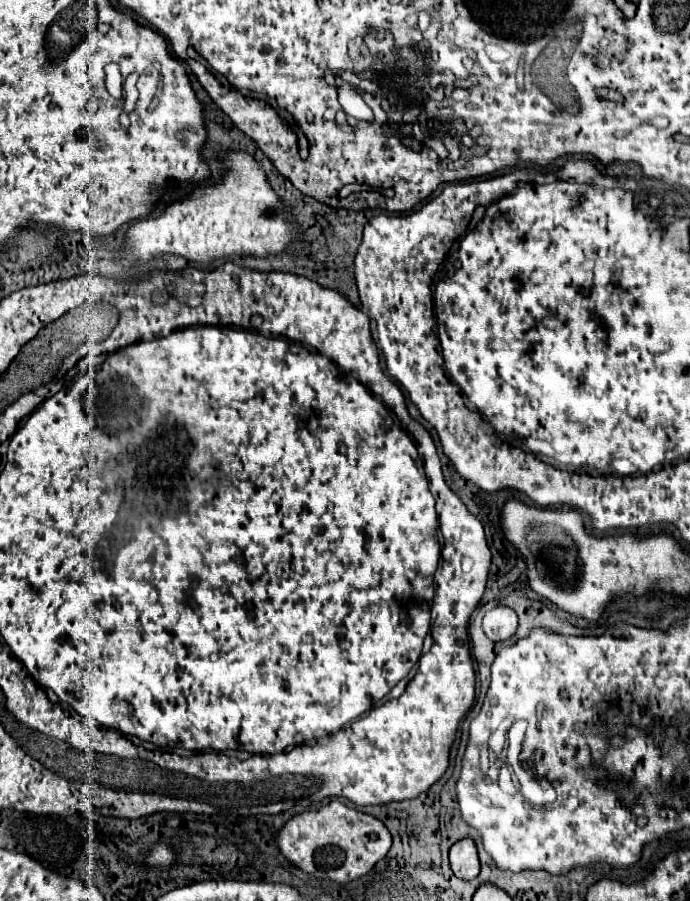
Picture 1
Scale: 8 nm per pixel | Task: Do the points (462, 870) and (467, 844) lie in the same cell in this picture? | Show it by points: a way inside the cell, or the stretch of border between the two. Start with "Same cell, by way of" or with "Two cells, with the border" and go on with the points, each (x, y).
Same cell, by way of (463, 858)

